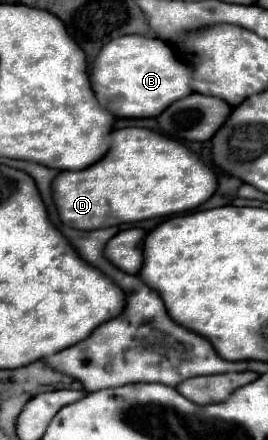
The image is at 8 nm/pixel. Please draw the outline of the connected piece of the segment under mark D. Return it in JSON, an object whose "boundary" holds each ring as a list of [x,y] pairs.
{"boundary":[[[120,128],[112,130],[108,154],[78,172],[60,172],[52,180],[52,200],[56,204],[60,222],[78,230],[98,230],[118,224],[132,224],[148,218],[164,218],[188,212],[206,202],[216,190],[214,172],[184,144],[148,128]]]}

